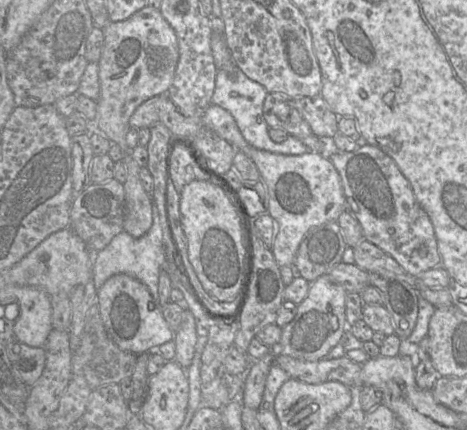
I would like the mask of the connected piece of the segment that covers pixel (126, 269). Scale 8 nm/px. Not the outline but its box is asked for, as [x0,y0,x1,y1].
[92,194,166,305]

